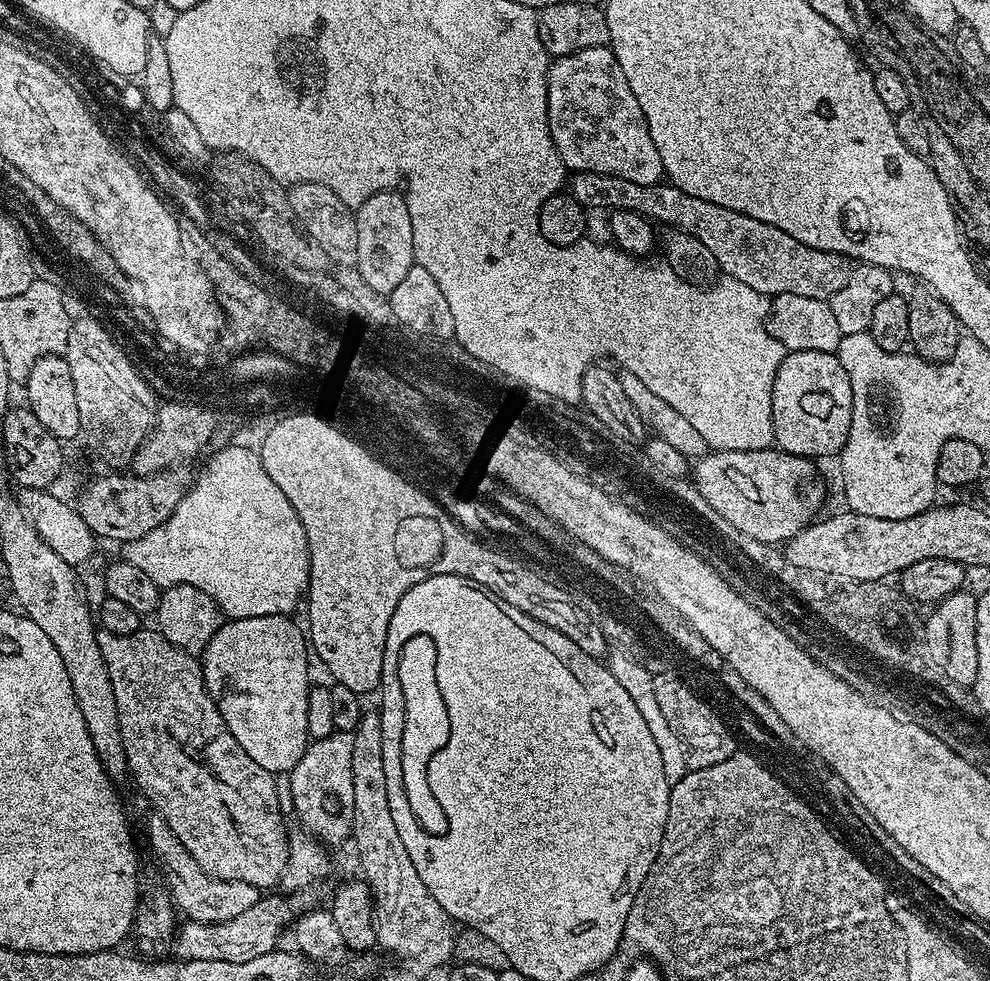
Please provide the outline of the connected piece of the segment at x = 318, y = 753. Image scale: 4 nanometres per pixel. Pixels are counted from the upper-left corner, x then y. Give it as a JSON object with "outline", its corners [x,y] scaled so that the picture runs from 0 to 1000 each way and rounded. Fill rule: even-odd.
{"outline":[[[340,746],[328,753],[315,754],[302,777],[291,788],[291,801],[297,824],[308,844],[330,863],[353,855],[356,847],[358,807],[356,806],[355,747]]]}

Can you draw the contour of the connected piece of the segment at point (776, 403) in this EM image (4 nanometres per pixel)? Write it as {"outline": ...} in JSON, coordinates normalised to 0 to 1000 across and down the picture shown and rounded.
{"outline":[[[810,357],[796,359],[786,373],[780,394],[780,442],[783,456],[803,465],[843,466],[851,458],[855,446],[861,443],[861,409],[863,407],[863,387],[853,376],[849,364],[843,359],[830,357]]]}

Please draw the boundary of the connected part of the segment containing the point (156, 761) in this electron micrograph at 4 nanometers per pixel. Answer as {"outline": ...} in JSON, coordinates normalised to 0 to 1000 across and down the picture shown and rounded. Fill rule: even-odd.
{"outline":[[[104,642],[98,643],[99,663],[103,663],[103,671],[107,675],[107,683],[111,687],[111,699],[115,699],[115,716],[119,716],[119,740],[123,744],[123,760],[127,765],[127,777],[132,794],[137,794],[137,799],[141,802],[141,807],[149,811],[149,815],[155,820],[157,827],[180,850],[180,858],[192,866],[196,879],[208,887],[210,893],[215,893],[221,897],[235,897],[236,899],[248,899],[253,903],[270,907],[270,905],[279,905],[283,900],[283,892],[289,887],[291,882],[291,871],[293,867],[293,851],[287,845],[287,832],[283,829],[283,811],[279,808],[280,792],[274,787],[265,785],[244,760],[232,748],[220,720],[212,712],[212,707],[206,698],[206,679],[199,670],[188,667],[180,659],[168,654],[166,647],[160,642],[142,642],[124,648],[123,646],[111,646]]]}

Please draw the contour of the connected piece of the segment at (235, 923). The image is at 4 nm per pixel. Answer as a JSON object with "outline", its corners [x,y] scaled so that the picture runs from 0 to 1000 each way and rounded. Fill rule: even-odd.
{"outline":[[[304,907],[294,911],[283,911],[280,917],[264,915],[253,928],[240,932],[240,936],[232,936],[232,940],[183,941],[176,954],[177,978],[204,981],[253,981],[253,977],[265,977],[265,972],[276,969],[282,963],[279,961],[283,958],[283,945],[291,941],[294,943],[296,939],[307,933],[312,925],[311,912],[310,908]]]}

